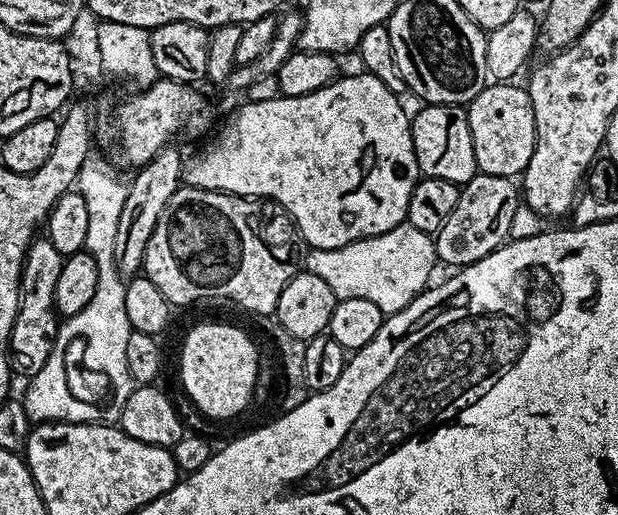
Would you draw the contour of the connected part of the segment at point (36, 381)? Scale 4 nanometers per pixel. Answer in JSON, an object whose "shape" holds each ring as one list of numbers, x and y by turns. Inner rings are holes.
{"shape":[[89,157,85,165,81,165,77,190,85,197,85,209,89,213,89,230,85,233,85,249,97,261,97,293,93,293,93,301,81,309,81,313,64,318,59,324,59,332,53,345,53,353,49,353,49,361,26,384,27,392,21,395,25,405,25,413,36,423,106,423,114,424,119,418,121,409,125,409,125,401,133,389,133,380,129,373,129,365,125,365,125,344,129,342,132,330,129,316,125,313,124,276,115,267,115,246,117,245,117,224,121,218,121,209,125,206,128,184,122,183,114,175,112,164,106,158]]}

